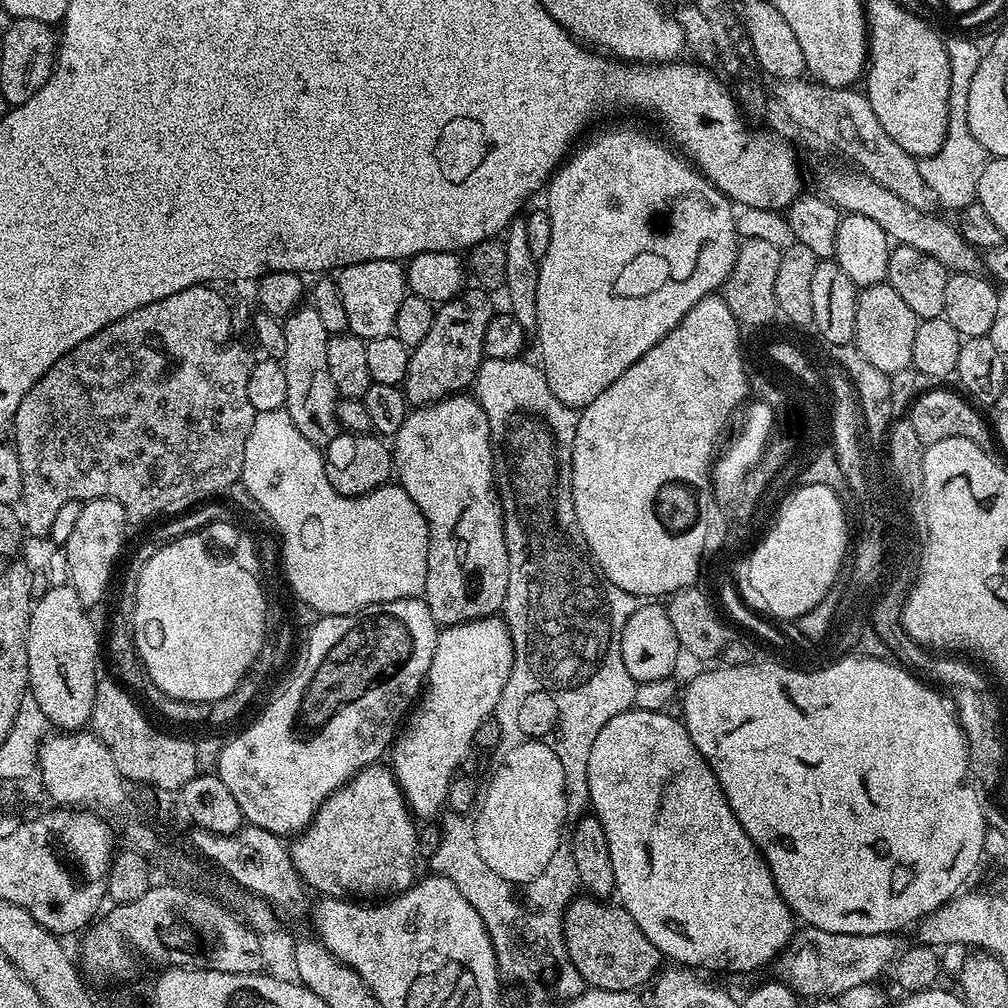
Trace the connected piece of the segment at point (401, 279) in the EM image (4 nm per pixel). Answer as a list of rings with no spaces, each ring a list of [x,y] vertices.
[[[375,260],[374,262],[358,262],[345,268],[339,269],[335,277],[338,286],[338,294],[342,294],[342,302],[346,309],[346,322],[348,332],[351,335],[359,336],[367,342],[374,338],[391,336],[394,333],[394,318],[398,318],[398,306],[402,306],[405,296],[409,295],[408,277],[406,268],[398,260]]]

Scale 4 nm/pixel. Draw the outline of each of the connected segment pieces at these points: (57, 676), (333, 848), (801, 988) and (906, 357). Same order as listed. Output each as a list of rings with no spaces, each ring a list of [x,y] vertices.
[[[52,584],[44,593],[35,597],[30,614],[28,631],[28,686],[30,694],[38,698],[42,714],[56,730],[80,730],[92,719],[96,693],[96,663],[102,660],[102,636],[96,633],[96,624],[87,616],[86,605],[78,598],[72,585]]]
[[[380,762],[370,764],[367,768],[361,770],[361,772],[352,780],[347,780],[341,788],[336,792],[332,792],[324,799],[322,806],[314,814],[312,823],[299,834],[291,837],[290,851],[292,854],[292,861],[294,862],[294,870],[298,870],[298,874],[304,880],[305,885],[307,885],[313,893],[316,891],[320,892],[316,894],[339,896],[341,898],[391,898],[404,892],[407,888],[412,887],[414,883],[412,871],[416,868],[416,860],[418,861],[418,853],[416,851],[418,824],[414,819],[412,812],[408,809],[408,804],[405,802],[402,790],[396,781],[396,775],[392,773],[391,767],[384,765],[383,768],[382,765],[383,763]]]
[[[801,927],[787,948],[774,961],[775,975],[780,983],[807,998],[838,998],[854,986],[876,984],[879,976],[889,971],[890,965],[902,951],[899,935],[830,934],[830,930]]]
[[[885,282],[857,291],[854,343],[862,358],[870,362],[870,366],[878,366],[878,370],[889,374],[912,367],[914,330],[917,323],[914,310],[906,306],[906,302],[894,290],[894,286]]]

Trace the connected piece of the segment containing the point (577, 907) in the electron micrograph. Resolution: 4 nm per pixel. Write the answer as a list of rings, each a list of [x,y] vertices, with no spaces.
[[[580,894],[572,899],[564,915],[564,940],[570,962],[577,967],[587,987],[615,992],[638,990],[647,981],[649,983],[662,968],[660,951],[654,942],[650,942],[650,938],[646,938],[646,934],[642,934],[638,922],[634,922],[634,918],[630,918],[628,911],[621,908],[619,903],[604,898]]]

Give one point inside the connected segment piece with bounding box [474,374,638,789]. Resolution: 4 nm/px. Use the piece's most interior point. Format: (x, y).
(567, 680)

